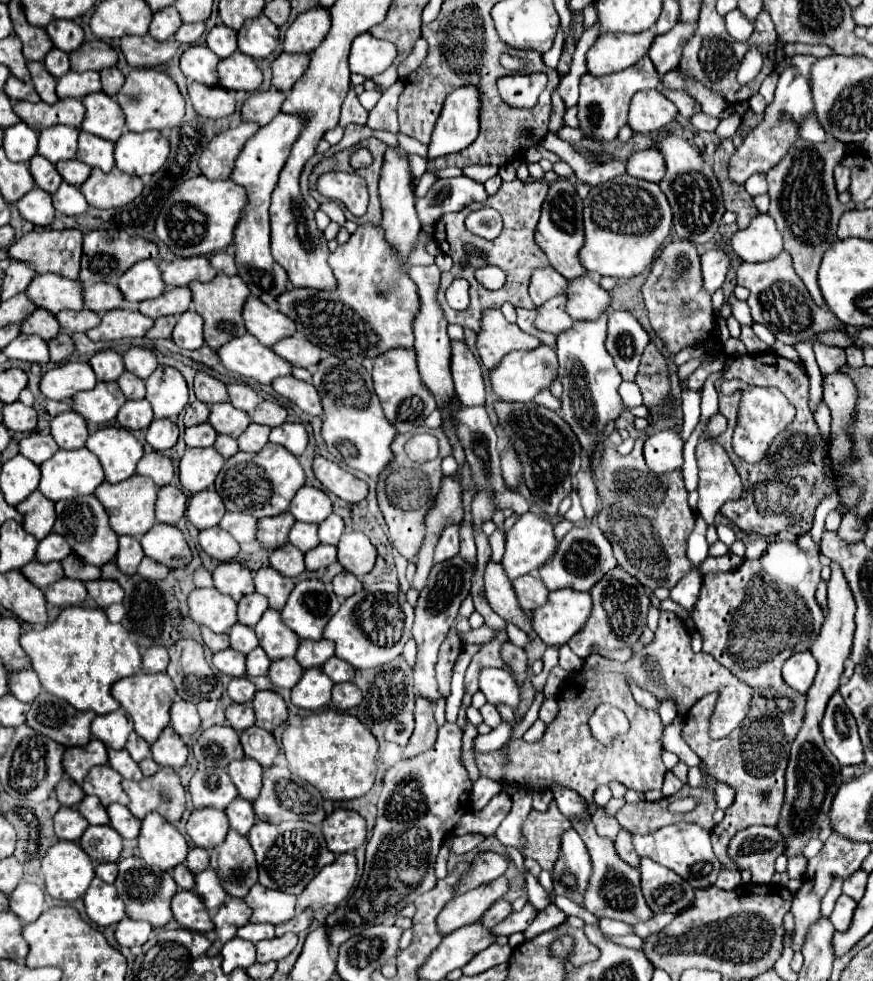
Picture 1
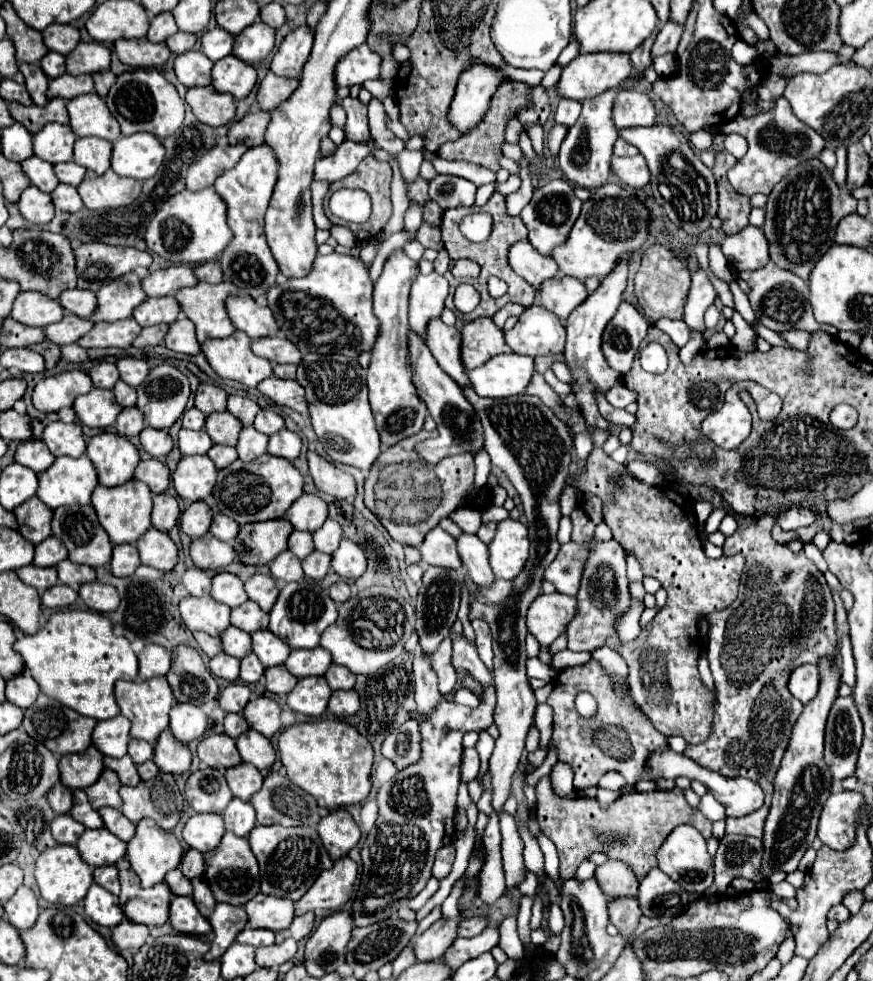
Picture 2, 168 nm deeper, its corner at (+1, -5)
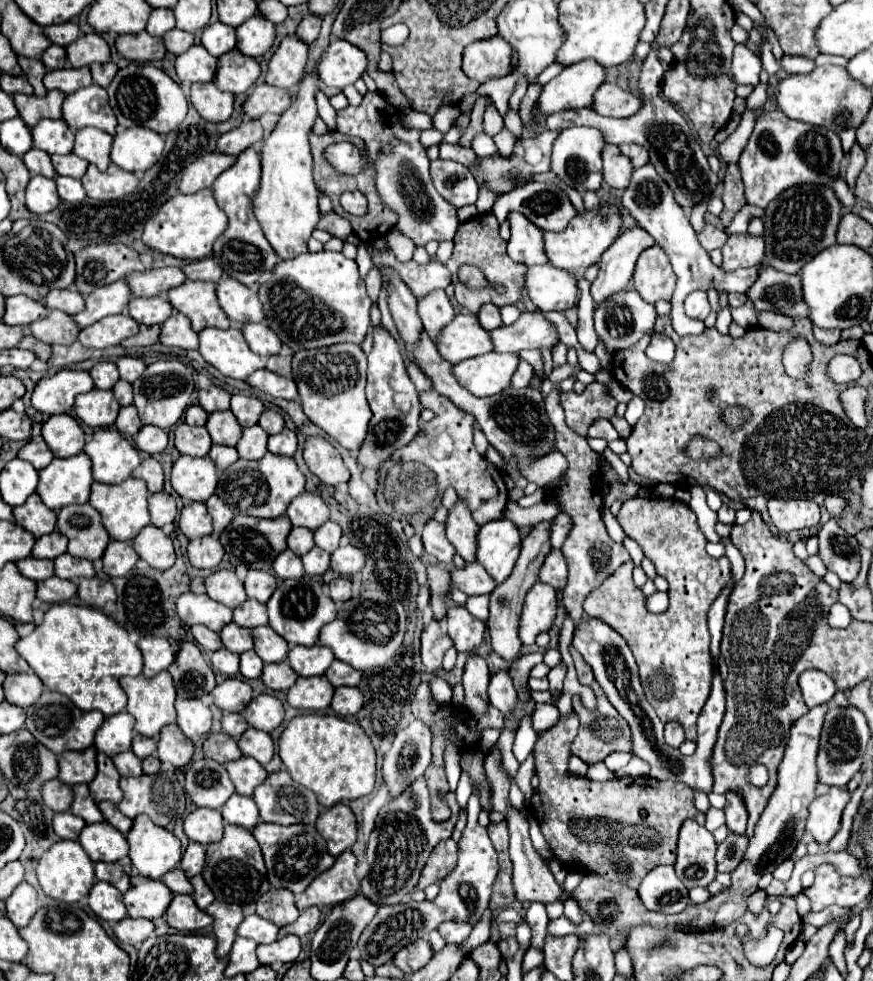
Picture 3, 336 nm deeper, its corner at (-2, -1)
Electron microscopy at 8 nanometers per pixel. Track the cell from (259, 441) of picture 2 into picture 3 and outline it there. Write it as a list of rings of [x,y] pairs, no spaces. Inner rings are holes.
[[[253,426],[253,428],[243,428],[243,436],[237,444],[237,452],[241,458],[245,460],[259,460],[265,456],[267,452],[267,434],[265,430],[261,430],[261,426]]]

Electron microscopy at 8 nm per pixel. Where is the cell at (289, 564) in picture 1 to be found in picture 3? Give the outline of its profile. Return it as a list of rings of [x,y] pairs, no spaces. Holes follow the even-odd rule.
[[[289,548],[283,550],[283,552],[275,558],[273,570],[275,570],[275,576],[281,578],[281,580],[287,580],[287,578],[301,578],[301,576],[303,576],[301,558],[299,558],[297,554],[293,554]]]

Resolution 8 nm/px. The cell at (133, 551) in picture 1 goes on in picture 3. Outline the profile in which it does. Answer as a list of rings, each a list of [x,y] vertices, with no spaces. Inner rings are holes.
[[[111,540],[109,546],[105,548],[103,554],[103,570],[109,576],[125,576],[135,562],[139,560],[135,548],[131,542],[119,542],[119,540]]]

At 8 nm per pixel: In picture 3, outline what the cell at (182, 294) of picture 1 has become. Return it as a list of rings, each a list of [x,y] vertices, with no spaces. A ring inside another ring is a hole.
[[[165,294],[155,296],[155,298],[131,298],[127,310],[135,322],[147,324],[147,326],[163,324],[173,312]]]

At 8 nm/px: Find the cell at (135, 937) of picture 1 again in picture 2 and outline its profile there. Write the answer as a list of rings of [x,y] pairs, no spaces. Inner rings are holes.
[[[124,918],[122,924],[112,928],[112,942],[118,950],[138,950],[142,944],[146,944],[148,938],[148,926],[130,922]]]

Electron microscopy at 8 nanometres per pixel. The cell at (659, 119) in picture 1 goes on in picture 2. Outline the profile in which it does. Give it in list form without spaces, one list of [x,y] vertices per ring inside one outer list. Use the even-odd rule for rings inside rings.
[[[624,90],[614,102],[612,120],[618,128],[636,128],[636,126],[654,126],[656,108],[648,94],[636,90]]]

